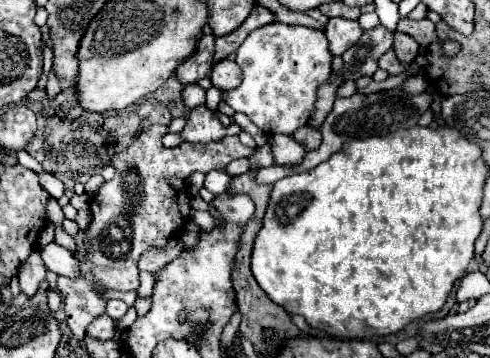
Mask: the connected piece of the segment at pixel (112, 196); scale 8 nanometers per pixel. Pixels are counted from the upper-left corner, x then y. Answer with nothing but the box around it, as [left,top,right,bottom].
[58,125,254,341]

